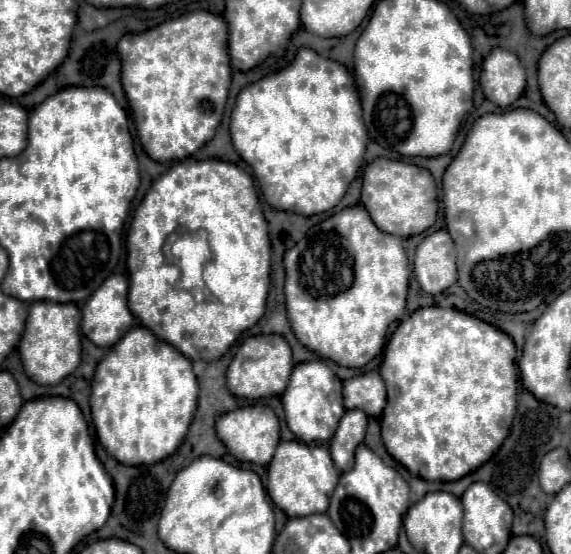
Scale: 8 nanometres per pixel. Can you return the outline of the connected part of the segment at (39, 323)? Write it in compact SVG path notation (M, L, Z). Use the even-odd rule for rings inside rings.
M33 302L29 304L29 314L25 322L25 332L19 342L19 354L23 360L25 374L45 386L59 384L67 374L71 374L81 360L81 338L79 338L79 310L75 304L57 302Z

